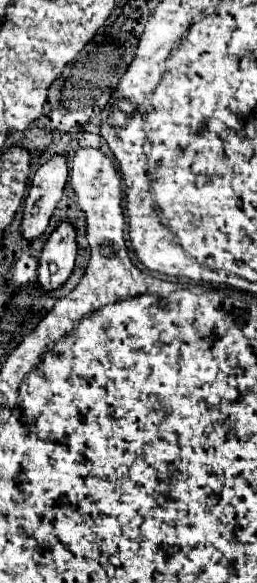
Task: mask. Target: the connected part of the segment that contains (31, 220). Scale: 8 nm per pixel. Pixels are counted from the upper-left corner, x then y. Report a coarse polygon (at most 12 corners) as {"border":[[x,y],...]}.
{"border":[[66,156],[32,178],[22,238],[44,234],[68,178]]}

